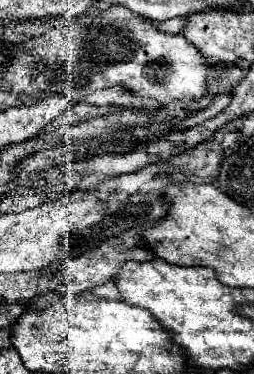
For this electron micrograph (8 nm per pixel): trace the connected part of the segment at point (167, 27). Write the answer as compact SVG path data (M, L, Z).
M175 17L175 19L171 19L171 21L163 21L163 23L155 23L155 21L151 21L151 25L155 27L155 29L159 29L159 31L163 31L163 33L179 33L181 29L183 29L183 25L185 25L185 21L183 21L183 17Z

